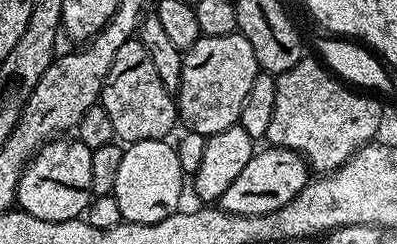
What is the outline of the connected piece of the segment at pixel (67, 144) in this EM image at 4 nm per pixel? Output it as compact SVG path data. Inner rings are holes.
M59 137L34 154L18 182L17 206L40 221L79 218L92 198L92 150L77 137Z

